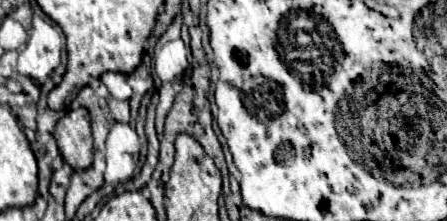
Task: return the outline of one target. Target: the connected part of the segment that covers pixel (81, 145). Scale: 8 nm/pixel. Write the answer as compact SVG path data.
M87 108L69 110L55 126L55 140L63 160L73 170L83 170L93 162L91 116Z

